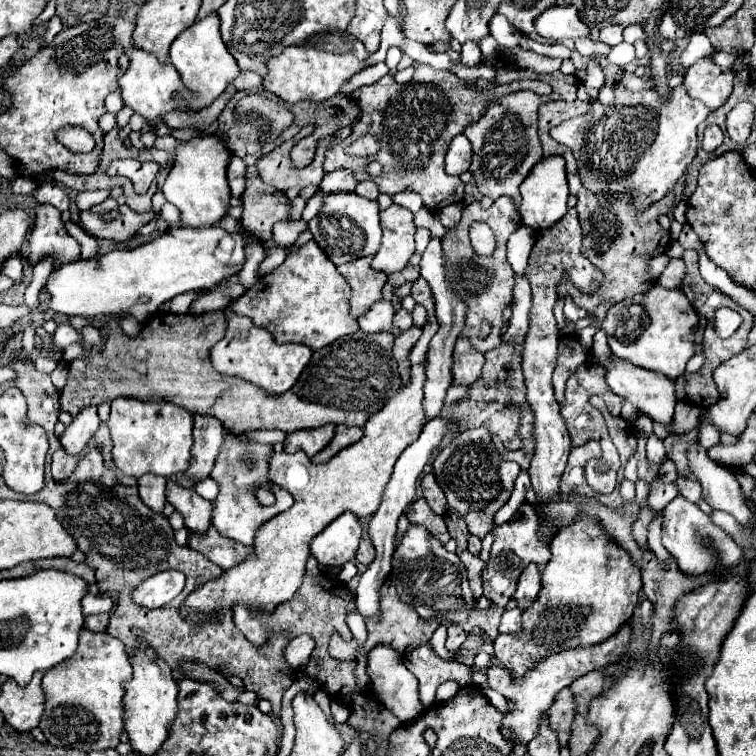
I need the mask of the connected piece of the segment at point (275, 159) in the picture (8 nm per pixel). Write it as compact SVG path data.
M298 133L290 141L284 141L272 153L268 153L266 157L262 157L258 161L258 171L260 171L260 177L264 183L276 187L278 191L286 191L290 187L304 189L308 185L320 185L320 181L324 177L324 169L322 169L324 149L316 151L316 157L308 167L304 167L304 169L292 167L290 151L300 139L302 139L302 133Z

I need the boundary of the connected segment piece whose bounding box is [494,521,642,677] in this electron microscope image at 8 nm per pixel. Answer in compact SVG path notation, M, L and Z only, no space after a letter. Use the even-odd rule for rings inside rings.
M578 521L570 529L562 529L558 537L550 543L552 557L542 573L542 589L534 605L522 611L522 631L516 635L498 635L494 641L494 657L512 671L514 677L520 677L528 669L552 653L560 653L576 647L590 647L606 641L618 633L632 617L634 607L638 605L638 593L642 589L642 579L638 567L630 561L630 555L616 545L610 545L608 537L602 537L602 529L592 521Z

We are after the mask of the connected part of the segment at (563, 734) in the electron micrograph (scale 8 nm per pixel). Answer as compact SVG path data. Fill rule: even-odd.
M562 689L554 703L552 703L552 709L548 713L550 717L550 727L558 733L558 743L560 747L566 747L568 745L568 737L570 737L570 725L574 721L574 697L570 693L570 689Z

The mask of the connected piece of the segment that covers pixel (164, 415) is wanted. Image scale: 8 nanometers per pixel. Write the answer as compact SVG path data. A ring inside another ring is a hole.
M118 397L112 401L108 427L114 441L112 457L124 475L140 477L144 473L154 473L174 477L184 473L184 469L190 465L192 415L174 403Z

